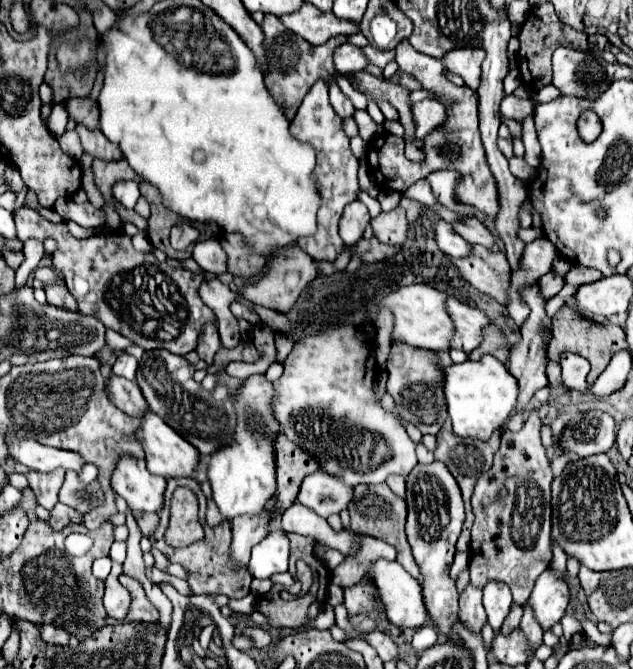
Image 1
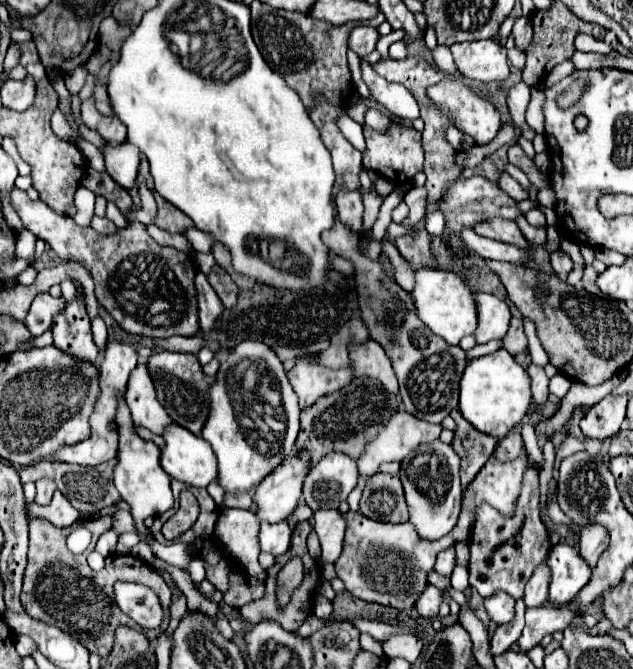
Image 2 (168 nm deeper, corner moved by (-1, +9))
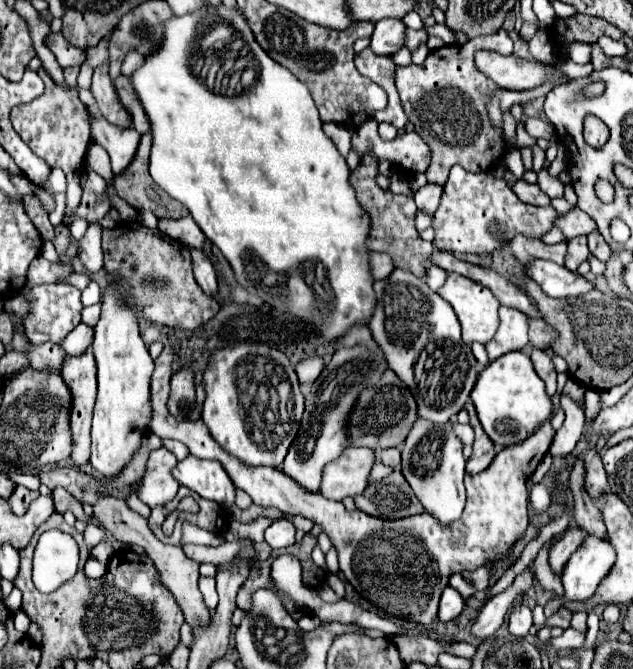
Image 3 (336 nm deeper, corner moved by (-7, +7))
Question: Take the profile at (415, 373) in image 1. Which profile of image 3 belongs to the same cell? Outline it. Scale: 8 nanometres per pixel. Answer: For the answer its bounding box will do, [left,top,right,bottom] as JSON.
[369,268,477,422]

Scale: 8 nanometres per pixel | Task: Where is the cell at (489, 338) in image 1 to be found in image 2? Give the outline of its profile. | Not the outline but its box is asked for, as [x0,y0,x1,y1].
[503,318,527,354]

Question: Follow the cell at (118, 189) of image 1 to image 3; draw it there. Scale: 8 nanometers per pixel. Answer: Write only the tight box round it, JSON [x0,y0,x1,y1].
[89,116,141,174]

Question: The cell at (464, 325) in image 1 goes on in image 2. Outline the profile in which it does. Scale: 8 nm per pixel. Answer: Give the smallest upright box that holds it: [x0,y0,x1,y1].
[473,292,511,344]

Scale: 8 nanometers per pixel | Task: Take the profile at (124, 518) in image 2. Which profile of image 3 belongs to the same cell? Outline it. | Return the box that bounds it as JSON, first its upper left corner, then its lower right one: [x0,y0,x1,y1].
[83,525,104,547]

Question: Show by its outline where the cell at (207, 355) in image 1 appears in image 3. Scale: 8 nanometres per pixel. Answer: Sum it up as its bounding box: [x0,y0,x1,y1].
[189,248,217,294]

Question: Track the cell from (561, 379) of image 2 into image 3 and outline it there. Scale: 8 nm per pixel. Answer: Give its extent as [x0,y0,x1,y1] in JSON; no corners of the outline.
[549,396,585,456]

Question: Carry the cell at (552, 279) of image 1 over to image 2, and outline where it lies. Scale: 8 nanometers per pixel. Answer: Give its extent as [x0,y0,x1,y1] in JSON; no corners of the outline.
[551,250,573,280]

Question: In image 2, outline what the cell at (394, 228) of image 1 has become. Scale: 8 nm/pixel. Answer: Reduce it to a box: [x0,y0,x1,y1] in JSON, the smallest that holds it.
[401,186,427,228]

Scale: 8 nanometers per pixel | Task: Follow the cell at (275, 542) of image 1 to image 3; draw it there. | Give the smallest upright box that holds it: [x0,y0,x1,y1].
[265,518,295,548]

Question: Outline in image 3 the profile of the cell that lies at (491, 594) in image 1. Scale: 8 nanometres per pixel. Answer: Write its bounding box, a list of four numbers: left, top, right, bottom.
[509,606,533,636]

